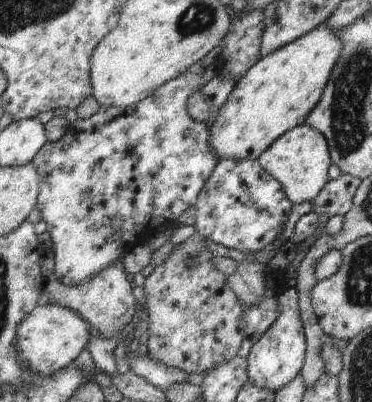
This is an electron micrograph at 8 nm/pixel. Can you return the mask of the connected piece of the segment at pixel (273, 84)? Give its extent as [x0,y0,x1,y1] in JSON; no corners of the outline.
[208,24,342,160]

